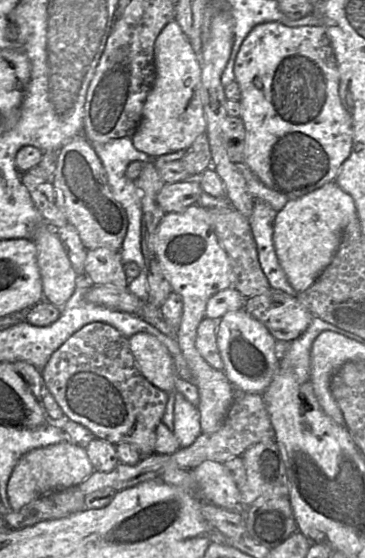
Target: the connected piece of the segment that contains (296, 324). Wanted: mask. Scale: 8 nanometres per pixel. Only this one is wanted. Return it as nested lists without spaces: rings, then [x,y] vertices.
[[[273,288],[262,295],[247,298],[244,309],[260,321],[279,344],[298,338],[313,318],[296,296]]]

